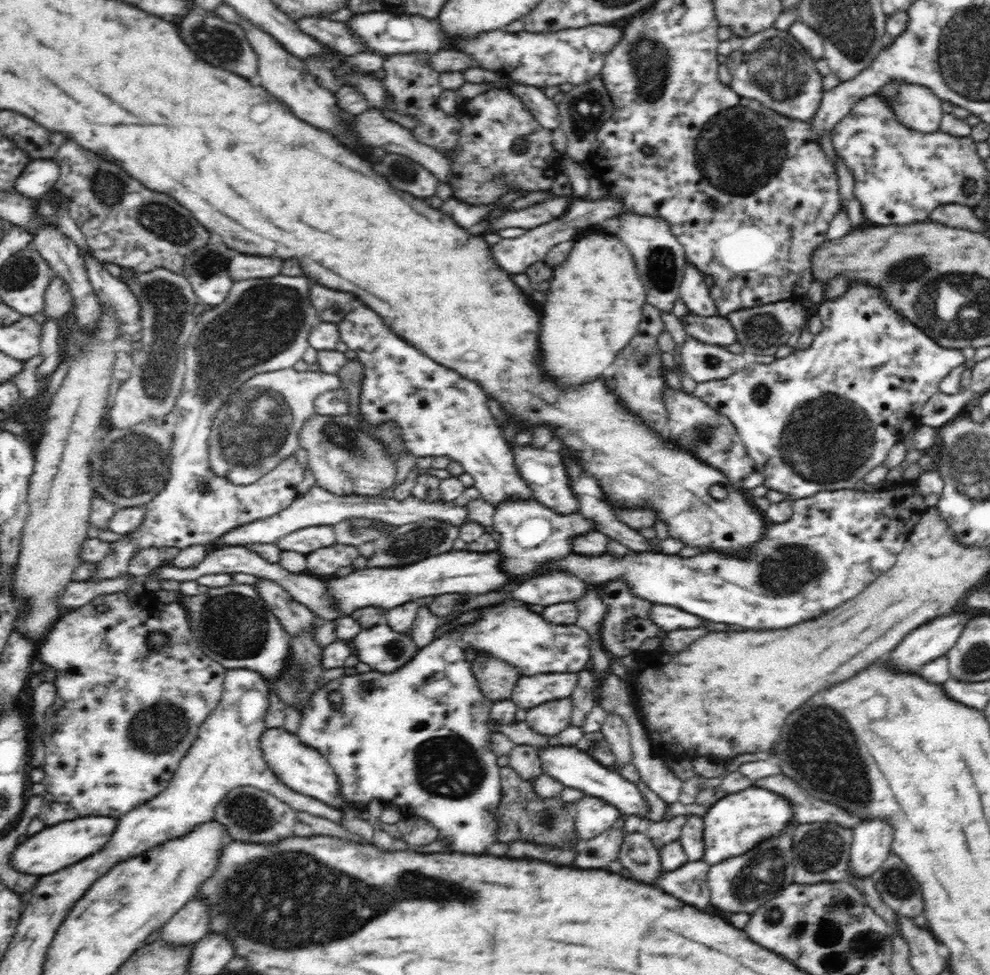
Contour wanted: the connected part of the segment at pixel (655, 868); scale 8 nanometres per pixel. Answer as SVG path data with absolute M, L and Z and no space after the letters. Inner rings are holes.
M642 828L624 838L618 859L622 866L630 871L632 879L644 884L656 884L660 874L665 872L660 864L659 849L645 835Z

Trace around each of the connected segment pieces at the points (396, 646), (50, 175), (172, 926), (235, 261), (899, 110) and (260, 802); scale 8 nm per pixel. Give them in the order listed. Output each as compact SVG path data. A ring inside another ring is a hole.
M381 621L378 625L369 629L362 629L352 640L354 654L366 664L369 664L372 671L390 674L399 670L407 662L410 662L414 655L419 651L419 646L408 638L406 632L398 632L386 622Z
M31 159L22 174L16 178L14 188L28 199L39 200L52 192L60 178L60 167L53 159Z
M195 896L161 928L160 939L171 946L196 944L208 934L209 906Z
M238 254L230 260L228 270L233 282L248 279L273 278L281 274L282 260L270 257L244 256Z
M890 81L878 95L887 99L898 122L910 130L930 134L940 130L940 120L944 112L942 102L927 86L904 81Z
M242 786L230 790L220 801L213 820L225 826L229 841L269 843L294 836L297 812L288 804L278 800L272 794L252 786Z

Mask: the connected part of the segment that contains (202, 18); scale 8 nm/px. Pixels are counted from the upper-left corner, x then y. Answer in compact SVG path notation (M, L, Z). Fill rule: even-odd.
M190 9L184 16L184 20L180 22L180 36L184 38L184 42L188 42L190 50L196 52L196 56L200 60L204 60L212 66L230 70L249 80L257 74L258 55L246 38L244 29L236 23L226 22L216 13Z

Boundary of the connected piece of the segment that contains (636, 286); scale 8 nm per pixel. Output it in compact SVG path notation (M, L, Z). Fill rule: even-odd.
M601 230L575 238L564 266L554 269L554 284L542 306L540 348L544 350L542 366L558 384L568 388L608 374L616 355L638 334L647 296L634 262L630 249L616 235Z

